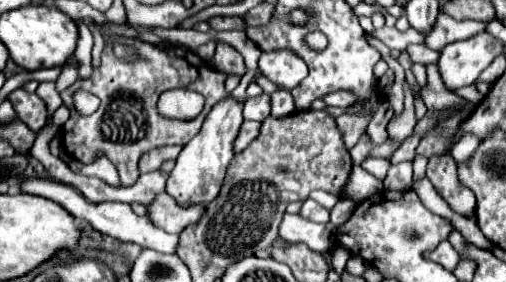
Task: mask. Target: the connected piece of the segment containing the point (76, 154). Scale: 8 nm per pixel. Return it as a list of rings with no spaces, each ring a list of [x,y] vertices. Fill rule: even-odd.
[[[125,37],[105,39],[105,47],[101,51],[101,65],[93,69],[93,75],[89,79],[77,79],[71,87],[67,87],[61,93],[63,103],[71,111],[69,121],[61,129],[63,147],[73,159],[83,163],[91,163],[95,159],[95,151],[103,151],[117,167],[121,185],[129,187],[139,177],[137,161],[143,153],[161,145],[187,145],[199,133],[201,117],[205,117],[217,101],[229,95],[223,87],[225,79],[227,79],[225,73],[217,69],[209,69],[201,57],[197,57],[193,51],[185,47],[173,45],[173,47],[161,49],[137,39],[125,39]],[[115,45],[137,47],[139,55],[121,59],[113,51]],[[177,87],[197,91],[205,97],[205,107],[195,119],[169,119],[157,111],[159,95],[167,89],[177,89]],[[77,89],[91,91],[101,99],[101,105],[93,115],[87,115],[87,117],[77,115],[73,107],[73,93]]]

